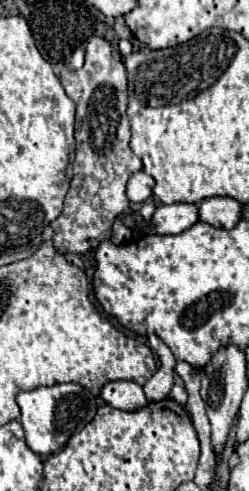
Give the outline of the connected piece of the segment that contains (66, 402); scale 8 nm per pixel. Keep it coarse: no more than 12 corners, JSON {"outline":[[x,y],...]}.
{"outline":[[79,383],[21,391],[27,445],[59,451],[95,417]]}

